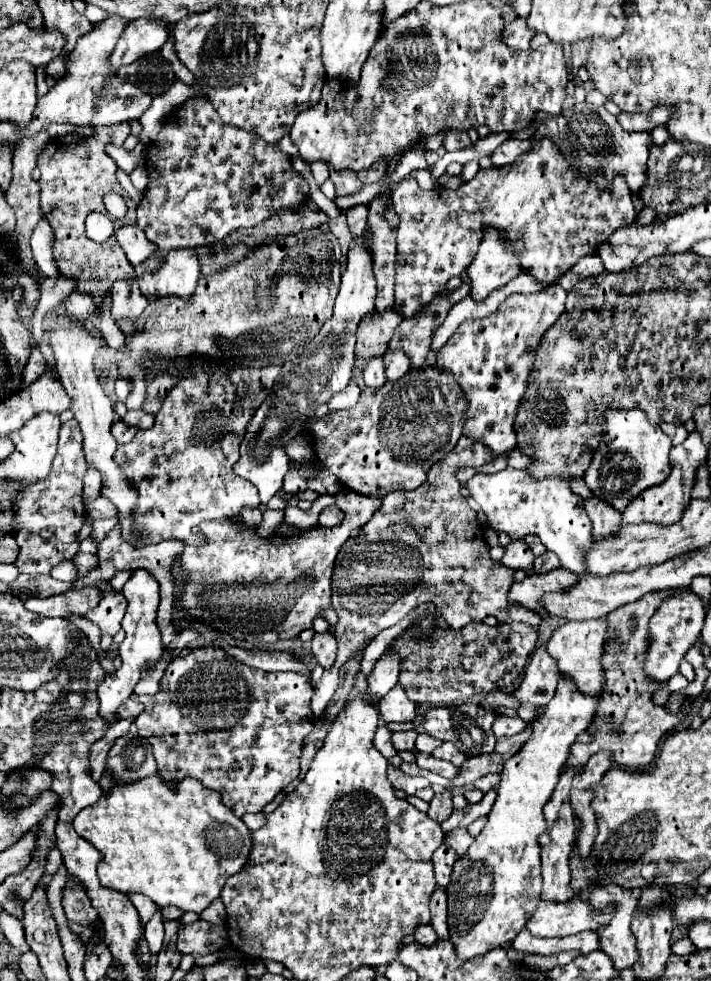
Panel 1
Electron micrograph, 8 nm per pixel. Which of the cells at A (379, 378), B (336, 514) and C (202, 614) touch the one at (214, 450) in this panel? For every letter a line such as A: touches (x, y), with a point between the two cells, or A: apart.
A: apart
B: apart
C: touches (204, 533)

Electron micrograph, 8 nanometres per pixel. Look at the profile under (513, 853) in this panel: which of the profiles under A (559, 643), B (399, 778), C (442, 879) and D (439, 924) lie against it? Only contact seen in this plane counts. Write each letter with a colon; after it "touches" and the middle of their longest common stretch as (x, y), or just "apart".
A: touches (578, 687)
B: apart
C: touches (451, 872)
D: touches (447, 913)

